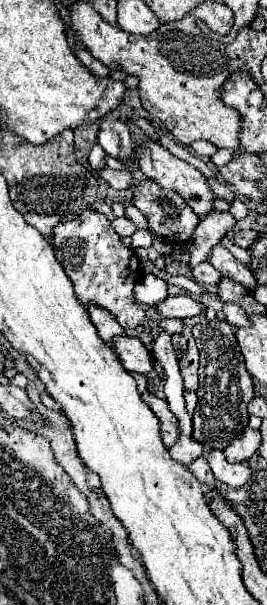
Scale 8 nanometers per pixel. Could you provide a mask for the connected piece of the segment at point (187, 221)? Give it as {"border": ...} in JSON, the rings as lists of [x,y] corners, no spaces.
{"border":[[[152,179],[136,185],[134,205],[144,213],[148,229],[170,245],[188,245],[200,223],[200,217],[190,211],[180,195],[164,191]]]}

